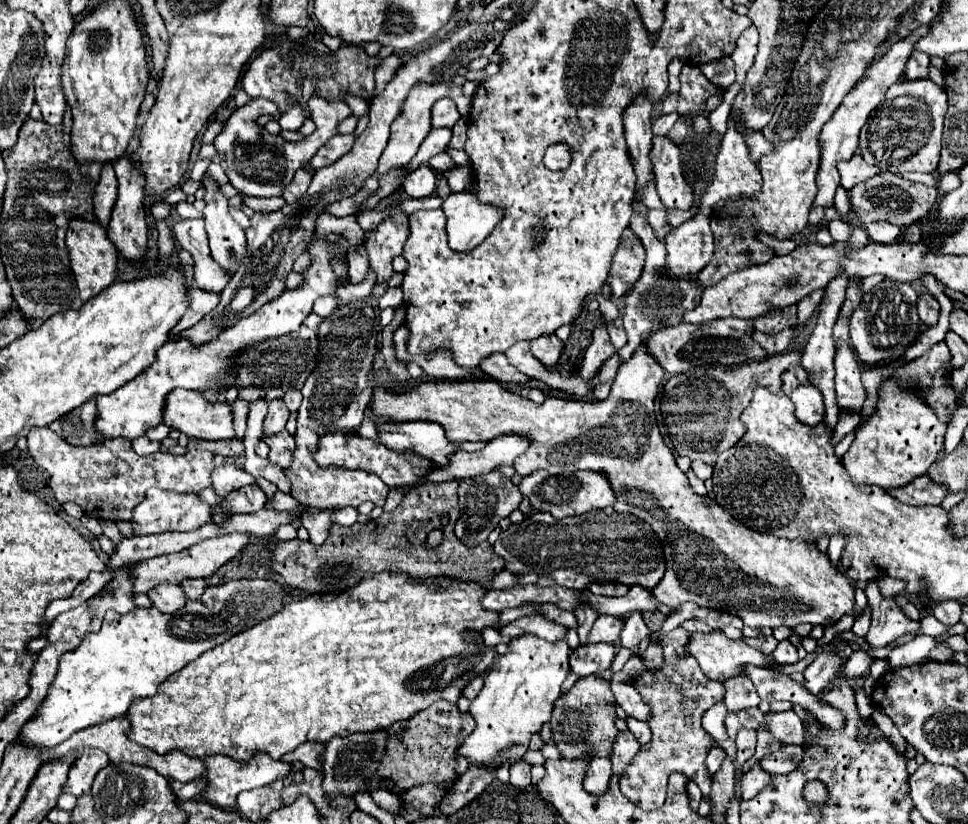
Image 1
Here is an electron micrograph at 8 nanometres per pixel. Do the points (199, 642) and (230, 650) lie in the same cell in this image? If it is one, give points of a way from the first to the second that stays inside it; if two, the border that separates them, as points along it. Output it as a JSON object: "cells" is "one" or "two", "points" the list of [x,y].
{"cells":"two","points":[[185,666],[190,662],[196,661],[204,652],[211,650],[214,646],[222,645],[228,638],[244,633],[244,630],[249,630]]}

